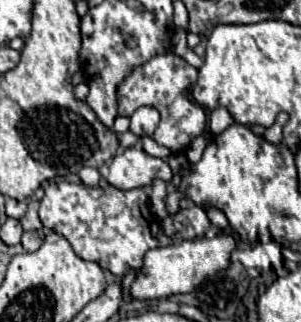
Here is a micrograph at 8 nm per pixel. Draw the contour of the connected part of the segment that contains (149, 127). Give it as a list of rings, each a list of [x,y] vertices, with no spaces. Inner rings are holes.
[[[139,107],[133,113],[133,133],[151,135],[159,123],[159,111],[155,107]]]

